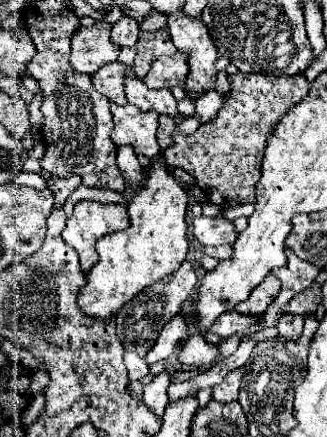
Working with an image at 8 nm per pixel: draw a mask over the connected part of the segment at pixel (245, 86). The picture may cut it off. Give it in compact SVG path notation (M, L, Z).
M234 73L230 75L232 91L226 97L224 107L220 109L218 117L206 125L200 125L200 129L194 135L182 135L174 131L174 147L168 147L164 151L164 159L170 167L182 167L188 175L194 177L194 183L206 191L208 201L226 209L240 203L254 203L254 185L260 179L260 167L262 157L266 149L266 137L274 131L274 125L282 119L282 113L288 113L296 103L300 103L308 91L310 83L304 79L304 75L264 75L264 73Z

